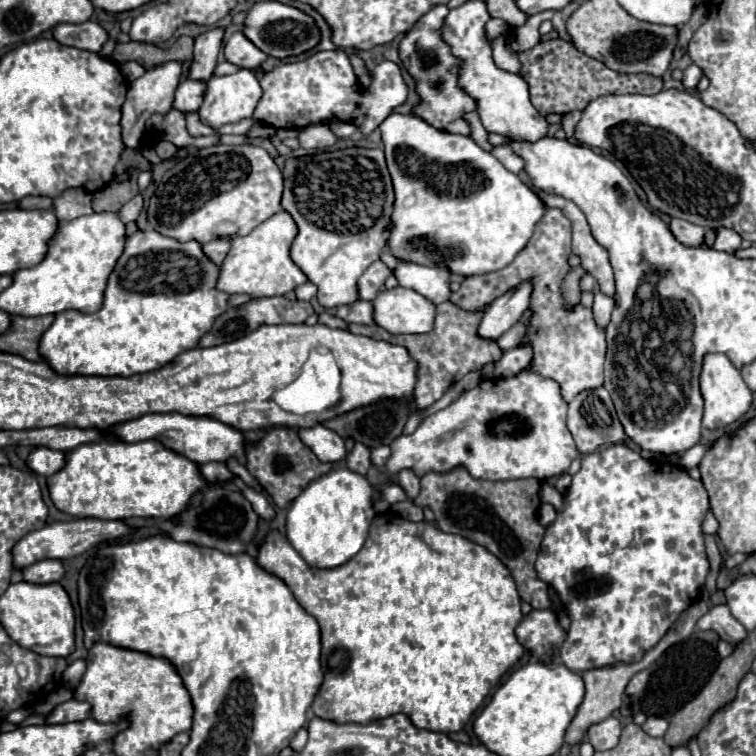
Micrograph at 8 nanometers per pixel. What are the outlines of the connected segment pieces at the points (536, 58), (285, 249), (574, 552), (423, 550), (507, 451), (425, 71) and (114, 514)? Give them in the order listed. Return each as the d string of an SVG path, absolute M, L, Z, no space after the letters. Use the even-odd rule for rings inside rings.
M550 39L550 41L540 41L536 43L530 51L518 53L520 63L522 63L522 75L530 85L530 101L532 105L538 109L540 115L548 115L550 111L554 113L568 113L574 109L584 109L590 101L598 99L600 95L608 95L608 93L640 93L640 95L654 95L658 91L662 91L662 79L658 77L650 77L650 75L620 75L612 69L608 69L602 61L596 61L584 53L580 53L570 41L562 41L562 39Z
M278 211L264 223L260 223L250 235L232 239L230 255L226 255L224 263L220 265L218 277L218 291L228 295L232 293L246 293L250 297L276 297L294 291L296 287L304 285L308 279L300 271L300 267L290 259L290 243L296 237L298 229L292 217L286 211Z
M612 445L604 451L600 451L598 455L584 455L582 457L582 467L580 471L572 477L572 485L564 497L564 511L556 515L556 521L552 525L548 525L538 559L536 559L536 571L538 577L546 583L550 583L556 593L560 595L562 605L566 607L568 615L570 615L570 629L568 629L568 639L562 647L562 663L572 669L572 671L586 671L586 669L596 669L596 667L606 667L606 665L614 665L618 661L638 661L642 659L642 655L652 649L660 637L672 627L672 623L678 619L678 615L698 597L700 587L706 581L706 575L710 571L708 559L706 559L706 551L704 551L704 535L702 535L702 519L706 515L706 511L710 509L708 505L708 493L704 489L704 485L696 479L692 479L682 467L672 463L672 469L668 463L650 463L646 459L642 459L640 455L634 455L632 449L624 447L624 445Z
M382 513L374 519L374 523L370 527L370 537L366 539L362 551L356 553L348 563L334 567L334 569L310 567L300 557L300 553L290 545L286 535L282 535L278 529L272 529L264 537L264 541L258 545L256 563L264 571L280 577L290 587L296 601L310 615L314 615L320 625L320 635L322 635L320 661L322 661L322 671L324 671L324 683L312 703L312 713L320 719L326 719L332 723L370 723L374 719L384 719L394 713L404 713L420 729L430 729L430 731L438 731L438 733L460 731L466 725L466 721L472 717L472 713L482 705L486 695L498 685L502 675L512 669L524 653L522 645L518 643L518 639L514 635L514 629L522 619L520 597L516 591L516 583L514 583L510 571L506 569L506 565L496 555L490 555L490 551L486 551L484 547L478 547L478 543L470 543L470 539L466 539L462 535L442 533L434 523L426 523L426 521L412 523L394 513Z
M520 371L506 379L484 379L478 387L464 391L446 409L426 417L412 435L400 435L390 443L392 455L386 461L390 473L400 469L412 469L418 477L428 471L446 473L454 467L464 467L476 479L548 479L568 471L570 463L580 457L574 439L566 427L566 403L560 397L560 387L552 379L544 379L530 371Z
M436 5L434 9L430 9L400 41L400 61L416 81L416 93L420 97L420 103L412 109L414 115L440 131L470 135L472 131L466 115L476 111L478 105L474 103L474 99L470 99L470 95L466 95L466 91L462 91L462 87L458 87L458 67L462 67L462 63L454 59L450 45L442 39L446 15L446 5Z
M110 439L66 451L64 467L50 475L46 483L56 509L72 517L98 519L168 519L184 511L192 493L206 485L196 463L166 449L160 441L124 443Z

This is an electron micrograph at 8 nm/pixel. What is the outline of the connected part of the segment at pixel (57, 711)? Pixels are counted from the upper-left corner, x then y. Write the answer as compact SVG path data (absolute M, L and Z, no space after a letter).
M70 699L70 701L60 703L58 707L54 707L48 713L46 723L50 723L50 725L54 725L54 723L72 723L72 721L88 719L88 717L90 717L90 705L82 703L82 701L76 701L76 699Z

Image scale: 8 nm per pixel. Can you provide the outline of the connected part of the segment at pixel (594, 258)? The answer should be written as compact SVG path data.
M520 171L518 177L542 199L542 203L546 207L558 207L564 211L564 215L572 221L572 253L576 253L582 259L582 267L598 279L602 293L606 295L614 295L614 275L612 275L612 267L608 263L608 253L604 247L600 247L596 243L596 239L590 233L590 225L584 217L584 213L568 199L558 197L558 195L550 195L544 193L542 189L534 187L530 177L526 175L526 171Z

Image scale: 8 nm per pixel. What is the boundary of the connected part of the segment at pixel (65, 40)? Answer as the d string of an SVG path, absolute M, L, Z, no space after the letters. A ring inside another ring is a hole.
M86 21L80 25L60 23L54 27L52 33L54 33L54 39L62 45L84 49L84 51L94 51L94 53L98 53L108 39L108 33L94 21Z

